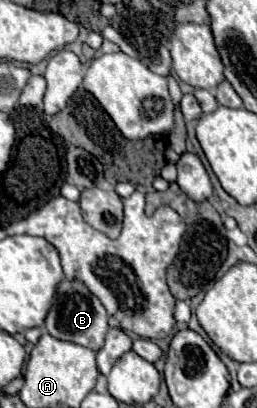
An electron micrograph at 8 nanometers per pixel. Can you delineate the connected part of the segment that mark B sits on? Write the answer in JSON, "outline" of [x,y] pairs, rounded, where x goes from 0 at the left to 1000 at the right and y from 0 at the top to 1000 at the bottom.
{"outline":[[[245,681],[230,691],[230,701],[222,701],[206,750],[198,750],[198,760],[191,760],[183,779],[175,779],[175,809],[206,828],[292,838],[292,843],[339,848],[339,853],[377,863],[393,853],[401,833],[409,833],[416,804],[424,804],[416,799],[416,765],[401,755],[401,745],[385,740],[385,730],[362,725],[323,691]]]}

